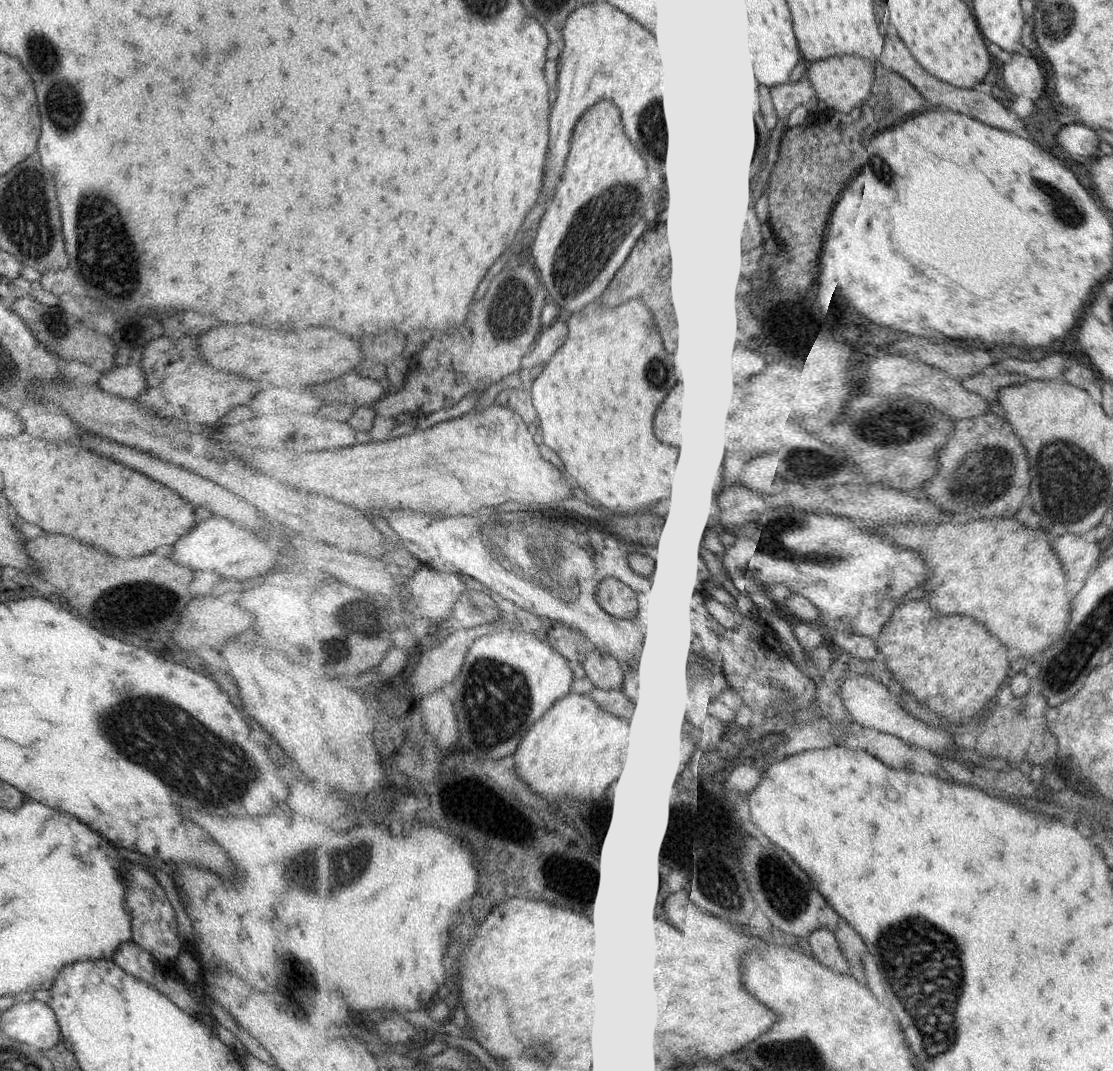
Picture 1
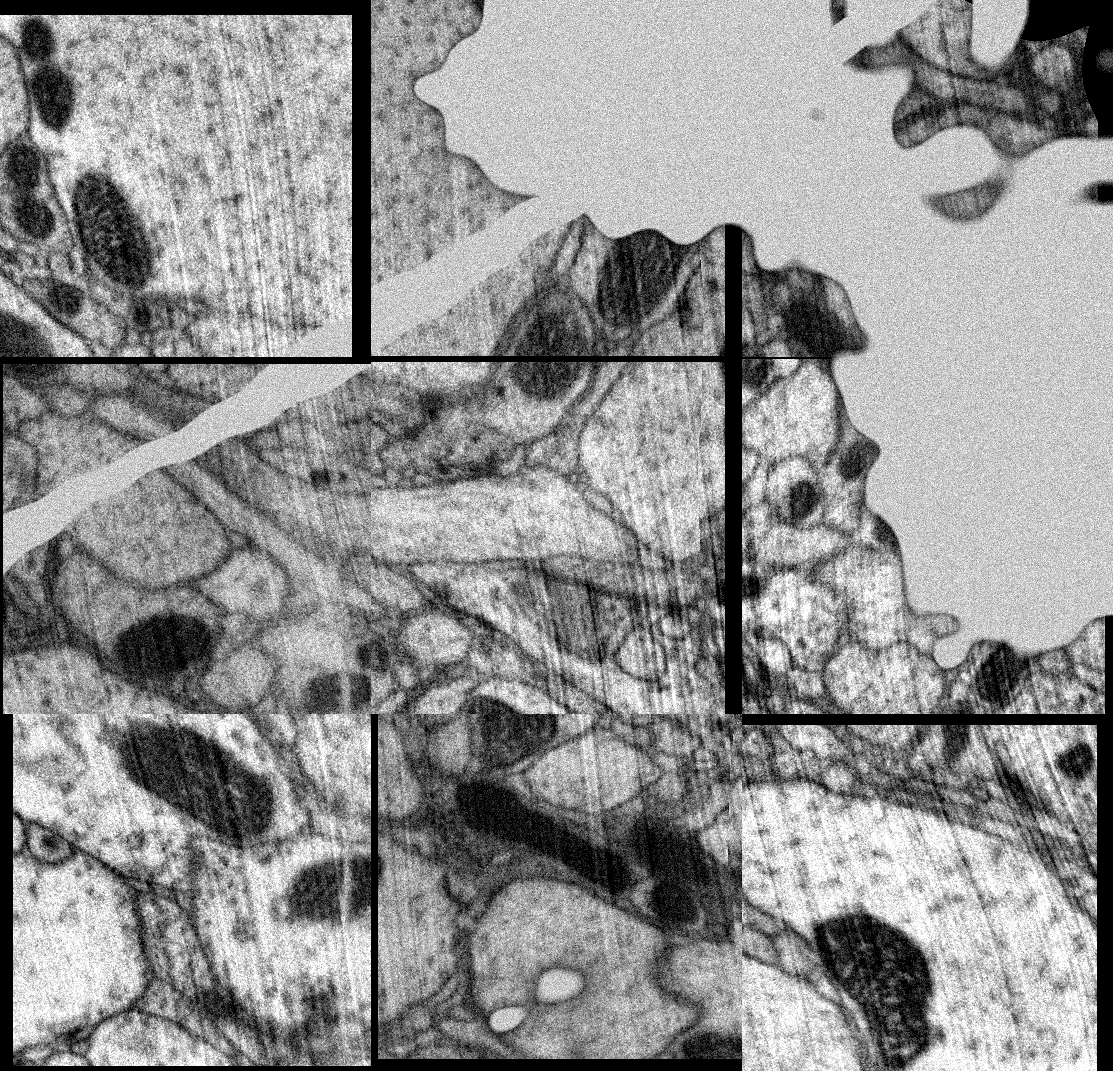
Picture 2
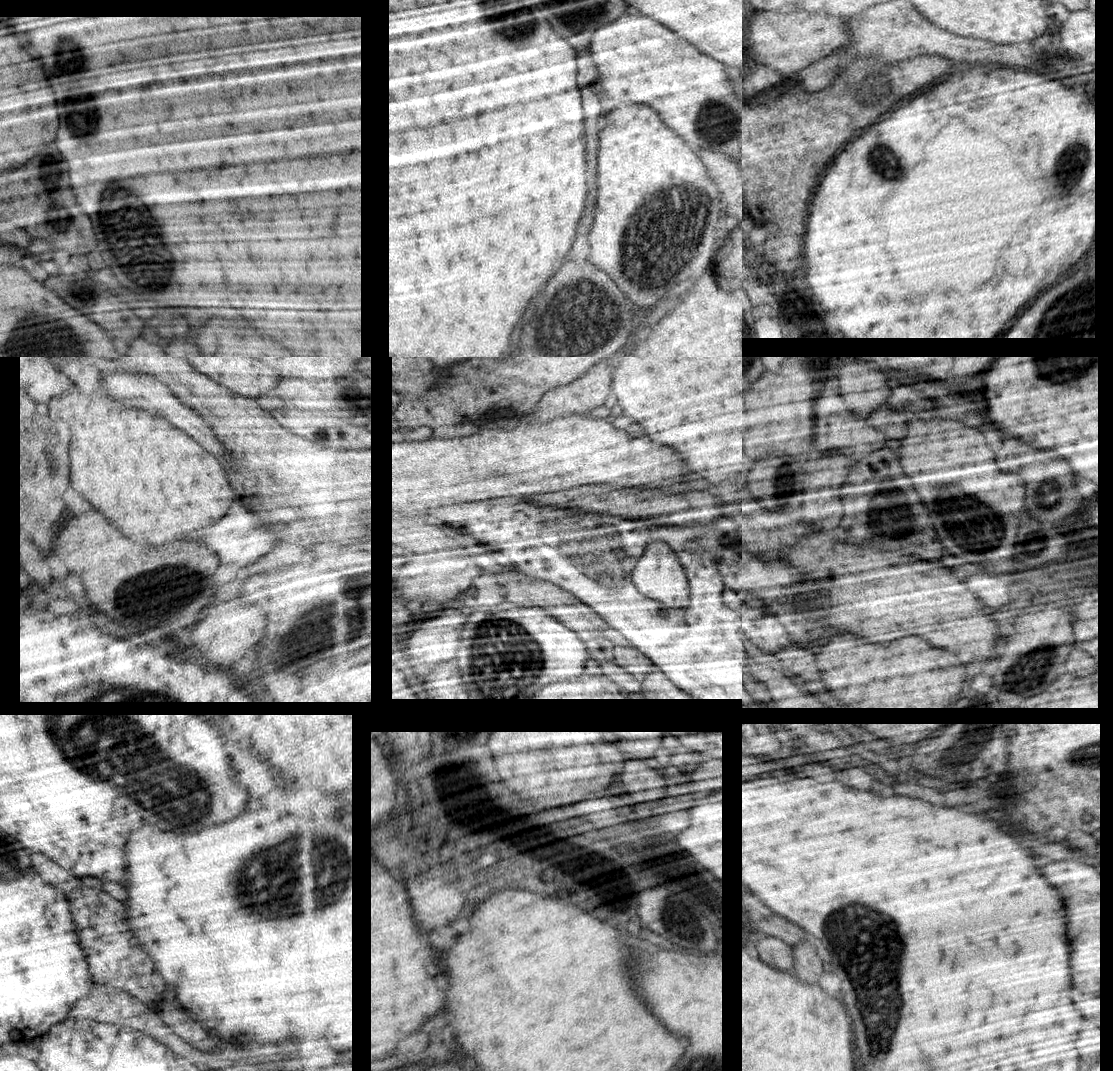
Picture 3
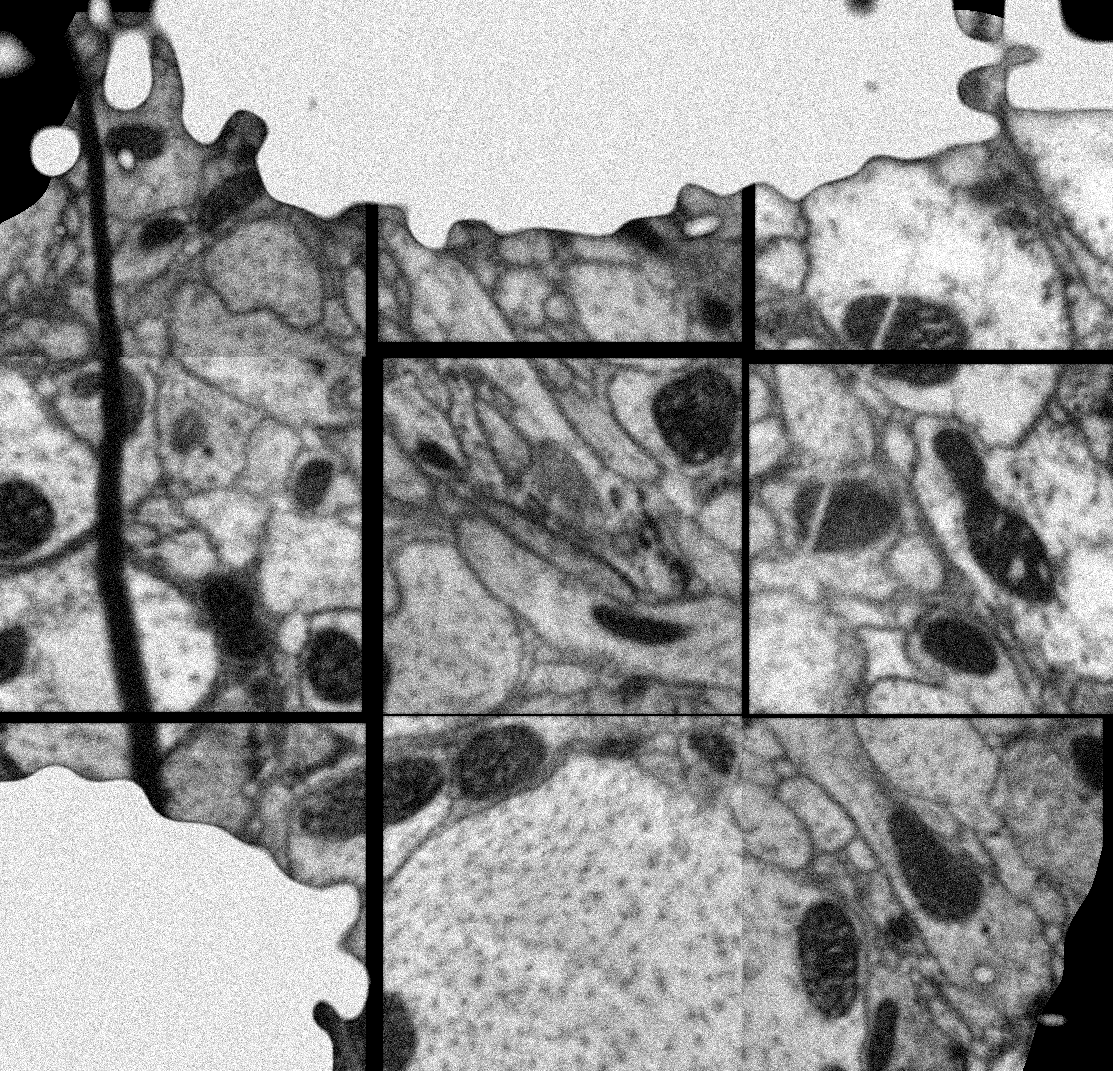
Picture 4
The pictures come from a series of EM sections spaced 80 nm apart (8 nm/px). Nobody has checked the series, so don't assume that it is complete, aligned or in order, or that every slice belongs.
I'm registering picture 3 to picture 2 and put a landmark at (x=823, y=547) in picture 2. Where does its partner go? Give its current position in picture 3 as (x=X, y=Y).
(x=812, y=531)

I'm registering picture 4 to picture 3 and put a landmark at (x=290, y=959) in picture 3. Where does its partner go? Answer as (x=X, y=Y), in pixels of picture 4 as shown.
(x=927, y=272)

